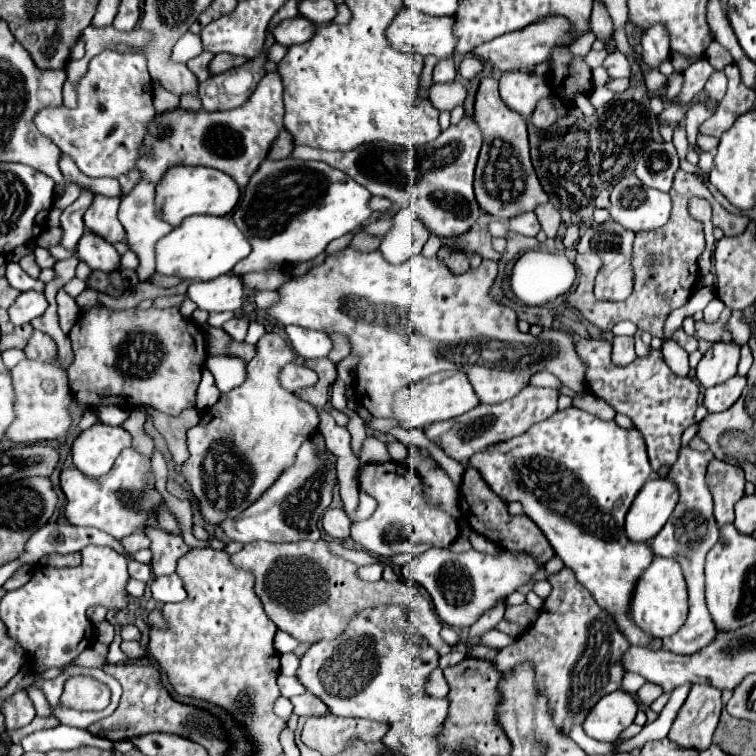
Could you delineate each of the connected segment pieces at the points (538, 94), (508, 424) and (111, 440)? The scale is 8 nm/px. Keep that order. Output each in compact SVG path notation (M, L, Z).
M503 72L499 92L509 108L517 110L523 118L529 118L537 100L547 96L551 88L547 80L533 72Z
M529 384L511 400L505 400L505 402L499 402L493 406L479 404L473 412L467 412L465 416L457 416L457 418L445 420L445 422L433 422L433 424L425 426L425 436L429 440L433 440L439 448L443 448L447 456L455 458L457 462L461 462L465 466L471 454L485 450L489 444L519 436L531 424L549 418L557 410L557 396L559 394L551 388L537 388L537 386Z
M97 422L89 430L81 432L73 442L71 456L77 470L85 476L97 478L107 474L123 448L131 446L131 436L121 426L107 426Z

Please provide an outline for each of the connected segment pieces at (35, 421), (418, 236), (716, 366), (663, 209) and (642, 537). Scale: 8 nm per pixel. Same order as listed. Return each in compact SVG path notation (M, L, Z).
M59 356L41 362L41 360L21 360L11 370L13 388L15 388L15 422L7 430L7 438L19 444L33 444L41 440L57 440L69 432L73 422L71 418L71 396L69 396L69 382L67 372L61 366Z
M403 208L393 216L393 228L383 236L379 250L389 264L403 264L405 260L421 252L427 238L429 232L425 230L417 214Z
M715 342L697 364L697 380L709 388L721 384L737 374L739 344L737 342Z
M635 174L621 178L611 190L611 218L633 230L661 228L671 216L671 196L647 188Z
M649 478L635 496L627 518L625 532L635 542L645 542L665 526L679 500L677 484L669 478Z

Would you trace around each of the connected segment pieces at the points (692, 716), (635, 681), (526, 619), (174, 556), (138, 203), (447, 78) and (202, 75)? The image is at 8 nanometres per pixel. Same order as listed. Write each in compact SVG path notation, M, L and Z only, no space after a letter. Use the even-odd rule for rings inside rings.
M695 684L671 726L669 740L685 748L705 750L711 744L721 708L721 690L709 684Z
M627 672L627 674L623 676L623 690L635 696L637 690L639 690L645 682L647 682L647 680L645 680L643 676L639 676L639 674L635 674L635 672Z
M521 604L521 606L509 606L505 608L505 620L515 622L523 628L529 628L529 624L533 624L533 620L537 618L537 610L533 610L529 604Z
M149 528L145 534L151 538L151 552L153 552L153 574L155 576L167 576L175 572L177 560L183 558L187 552L191 552L191 546L183 542L179 534L169 534L165 530Z
M139 180L139 184L127 196L123 196L121 208L119 208L119 220L127 232L129 248L141 260L141 264L137 268L139 282L149 282L149 278L155 274L155 244L157 244L157 240L161 240L163 236L167 236L173 230L173 226L167 224L165 220L161 220L155 212L155 186L151 182Z
M445 58L439 60L435 70L433 70L433 82L451 82L457 76L457 66L453 62L453 58Z
M203 52L203 54L199 54L197 58L195 58L195 66L191 66L191 70L195 72L195 76L199 78L199 82L203 82L205 78L209 78L211 76L211 72L209 72L209 62L213 60L213 54L209 54L209 52Z

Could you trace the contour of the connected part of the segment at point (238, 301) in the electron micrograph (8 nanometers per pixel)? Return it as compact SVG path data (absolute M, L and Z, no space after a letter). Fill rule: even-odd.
M221 276L209 282L193 282L187 296L201 308L209 312L239 310L243 304L243 284L241 278Z

